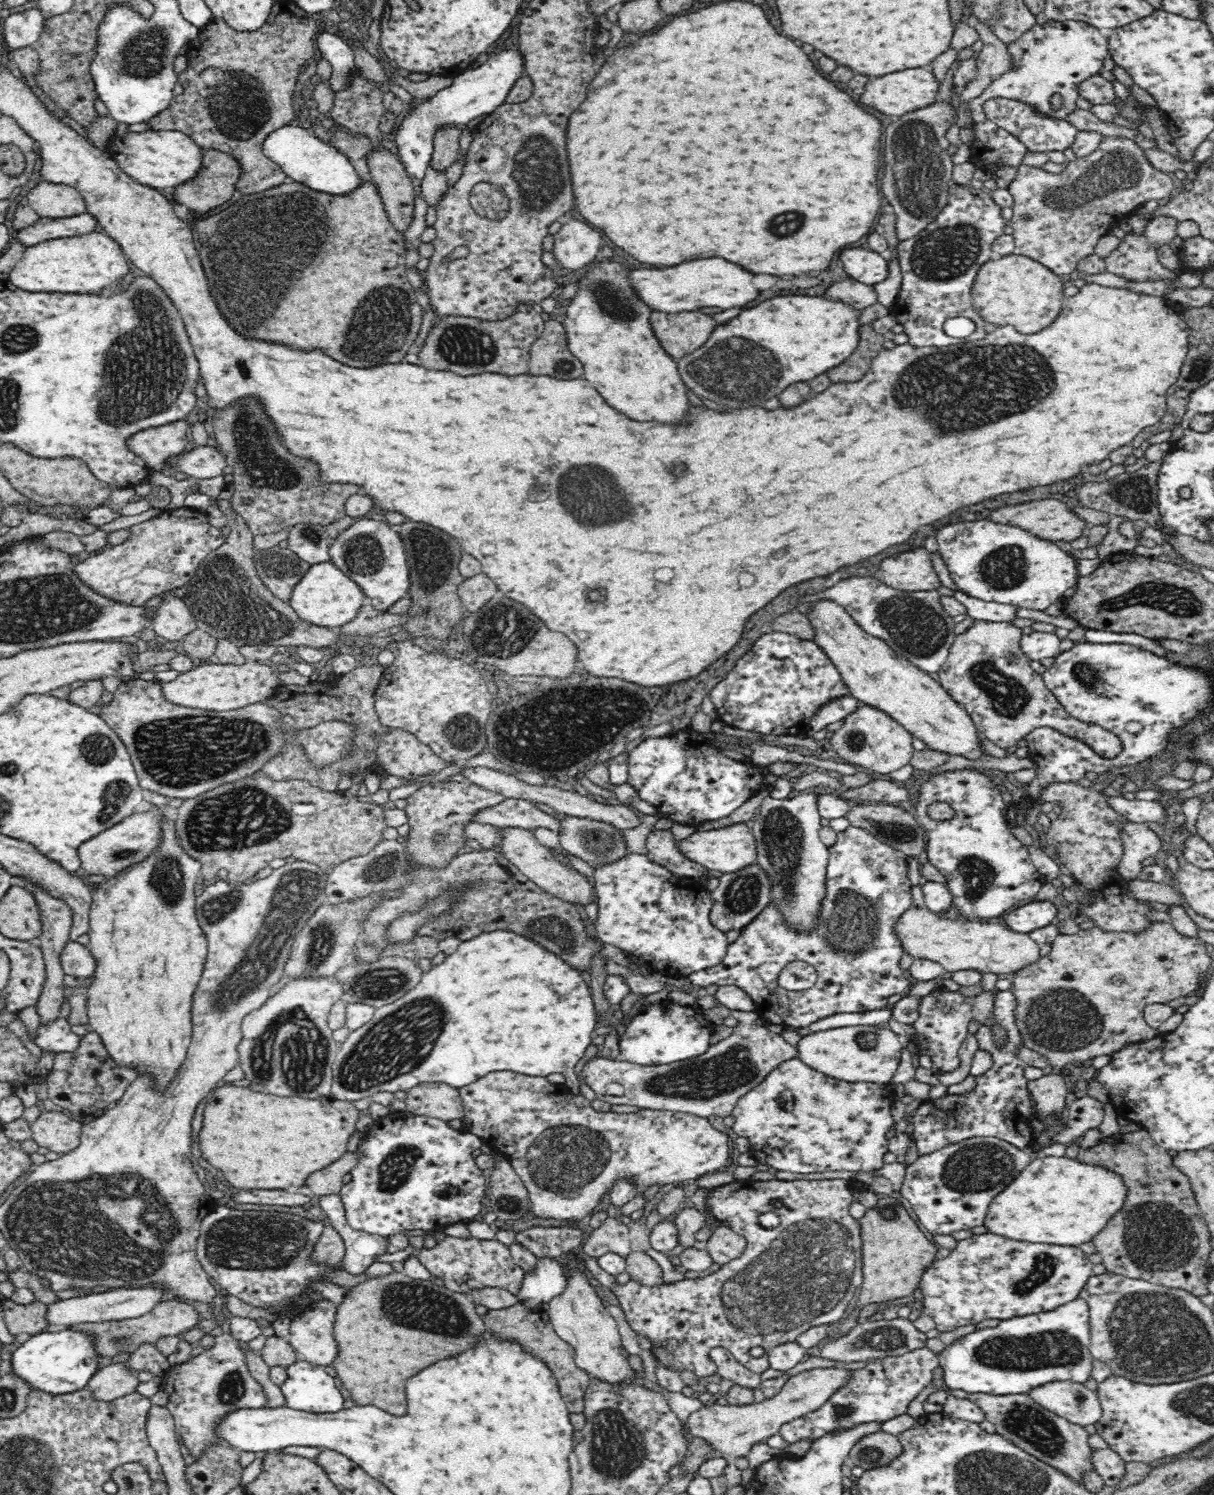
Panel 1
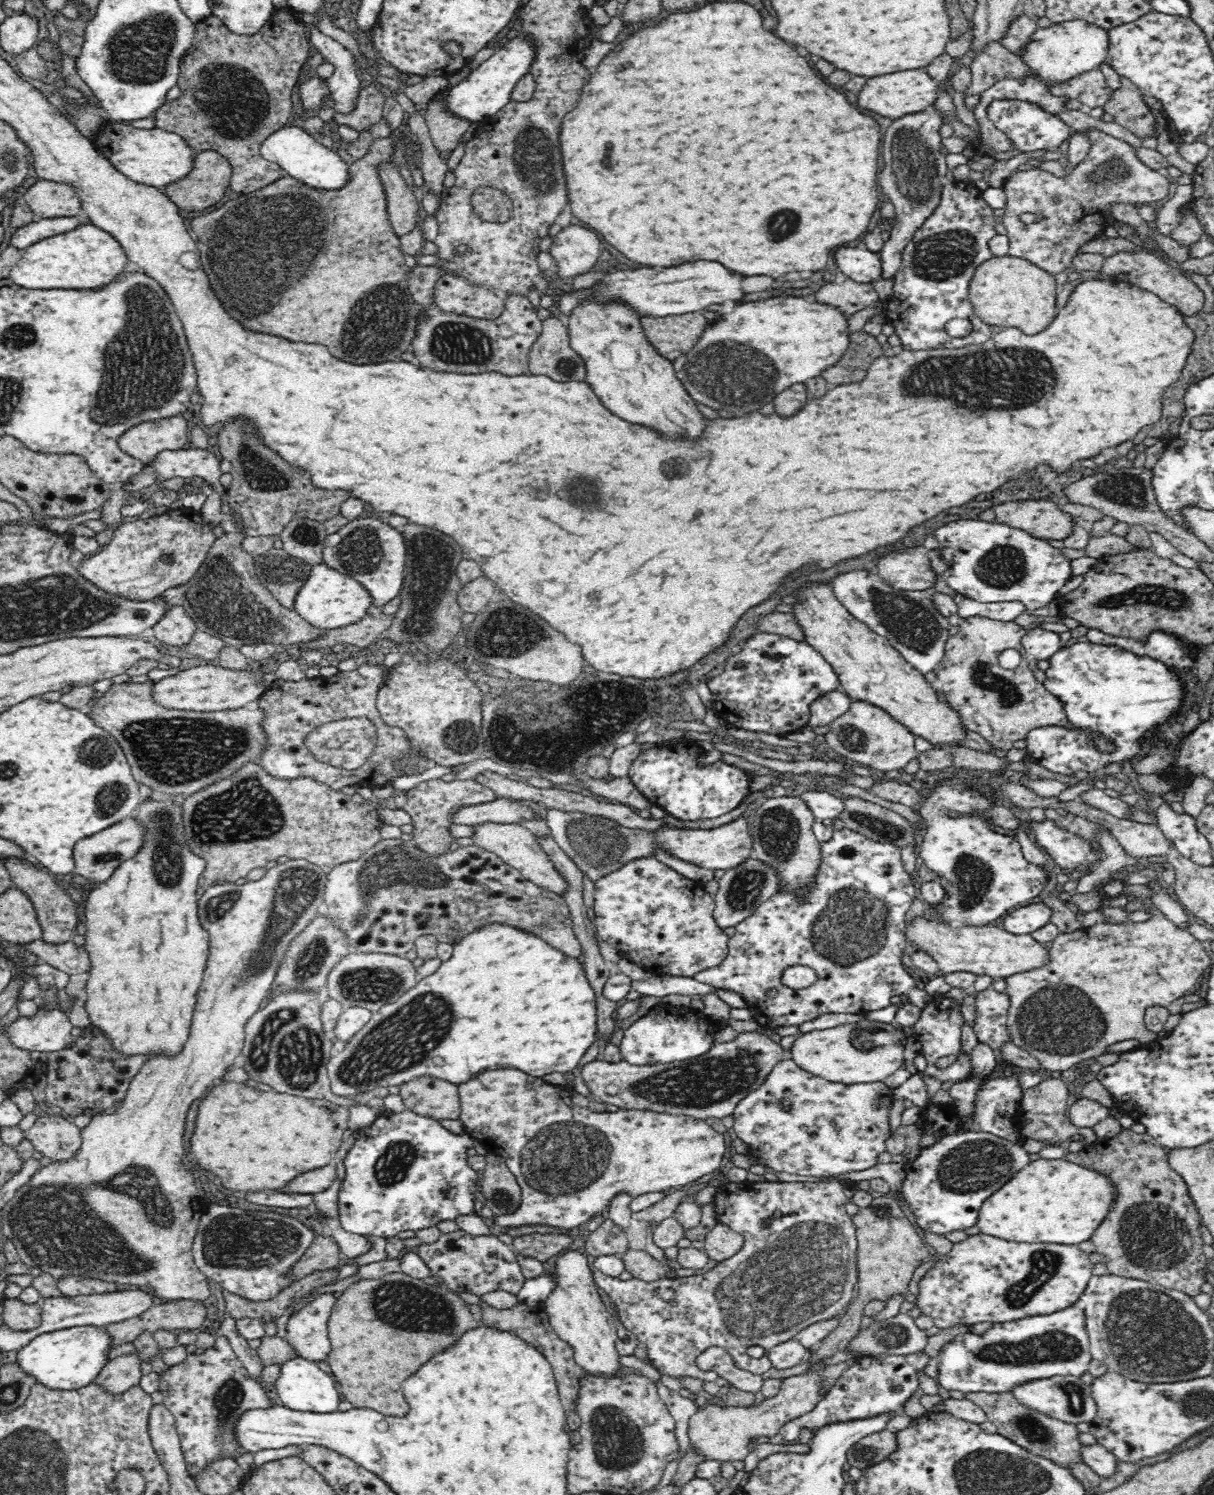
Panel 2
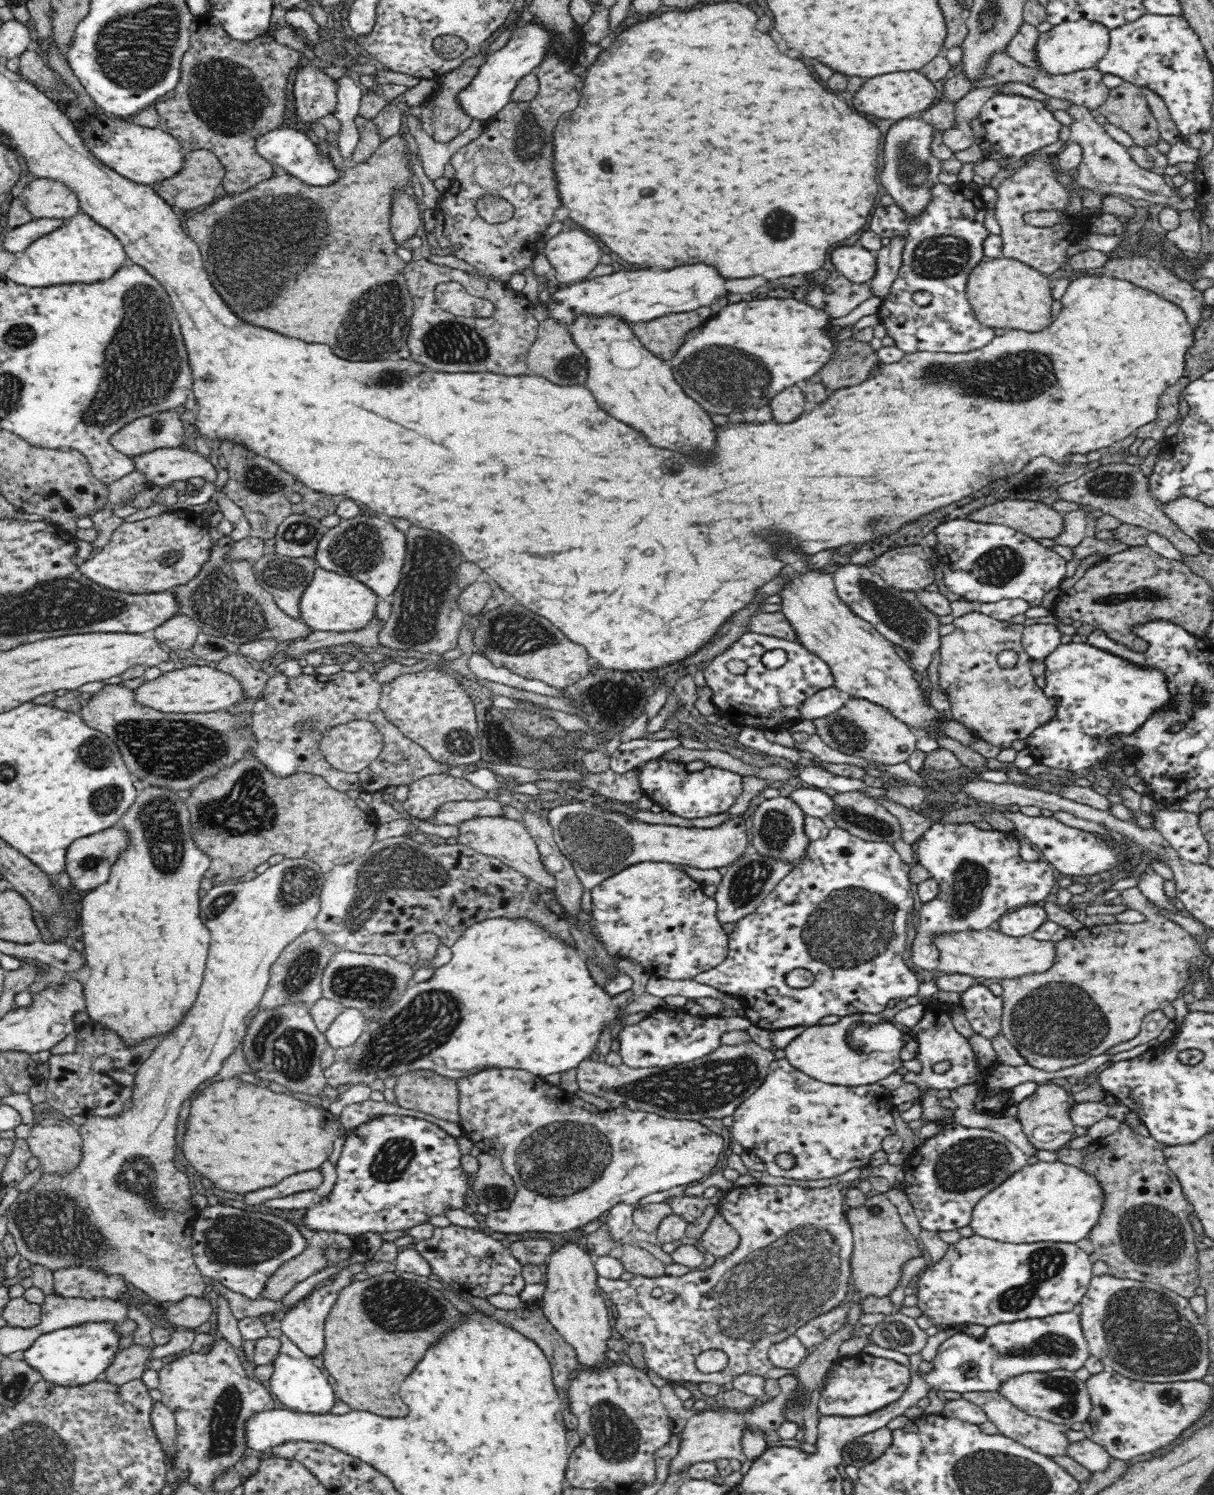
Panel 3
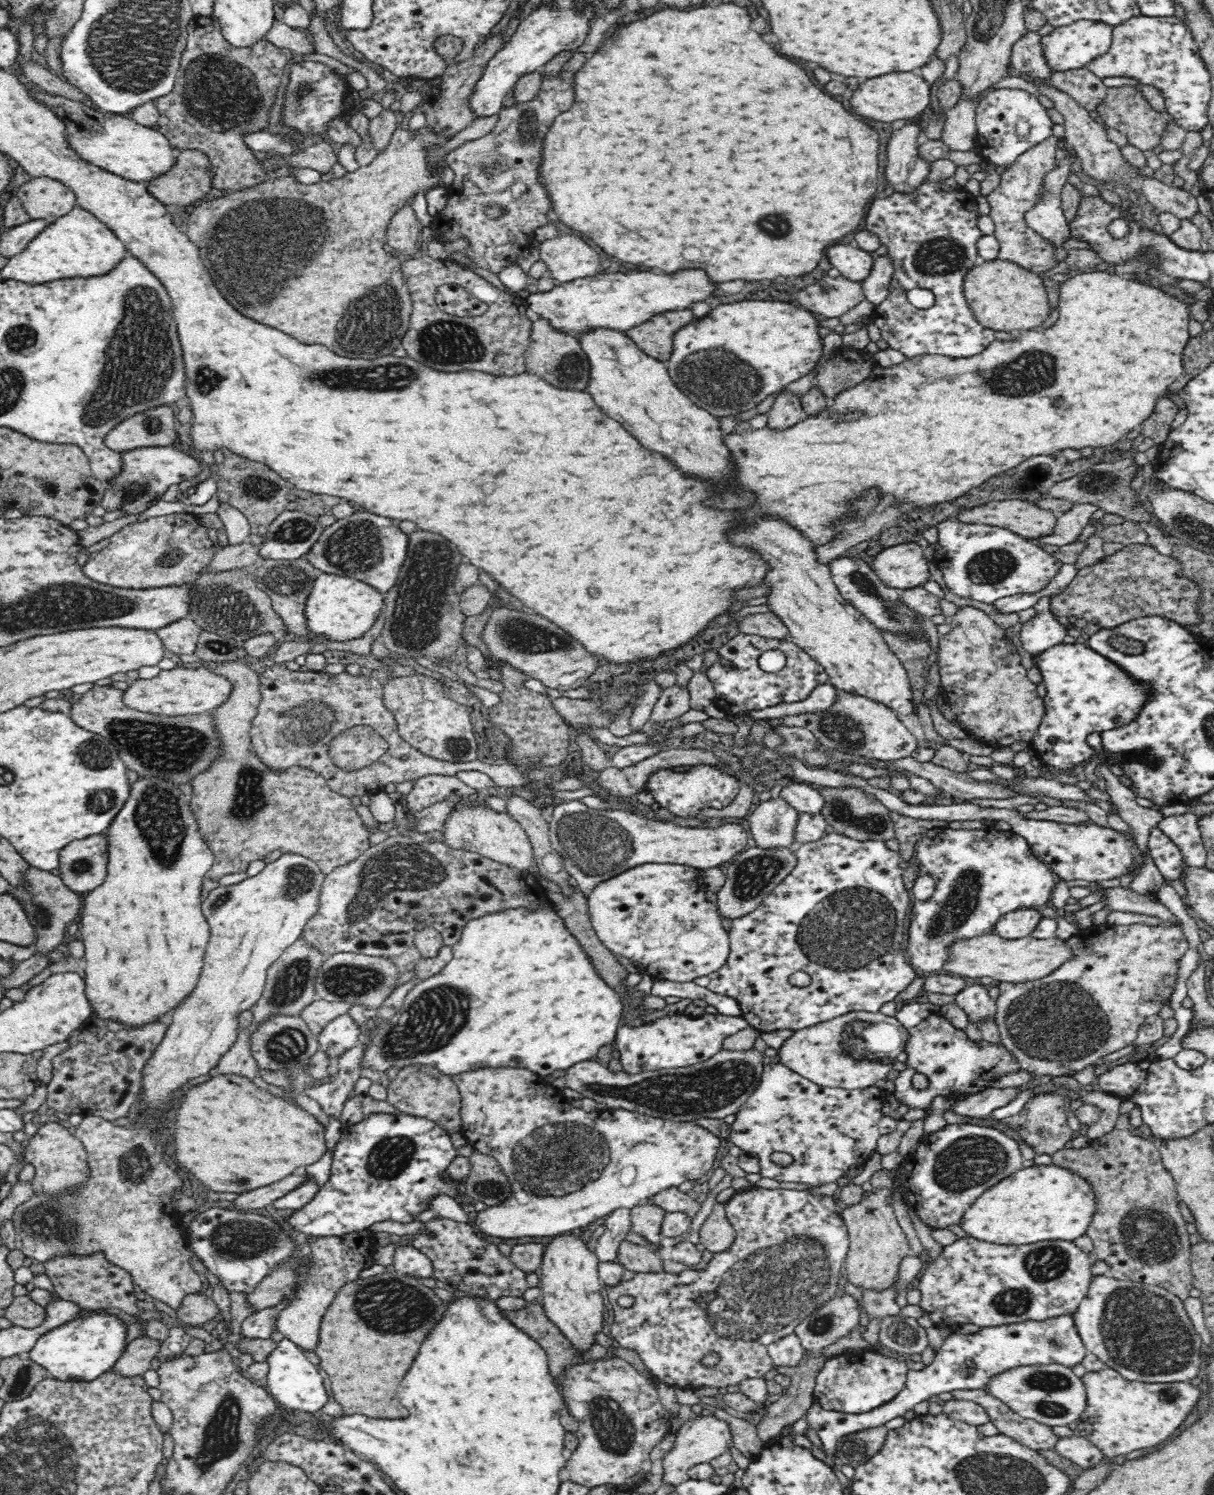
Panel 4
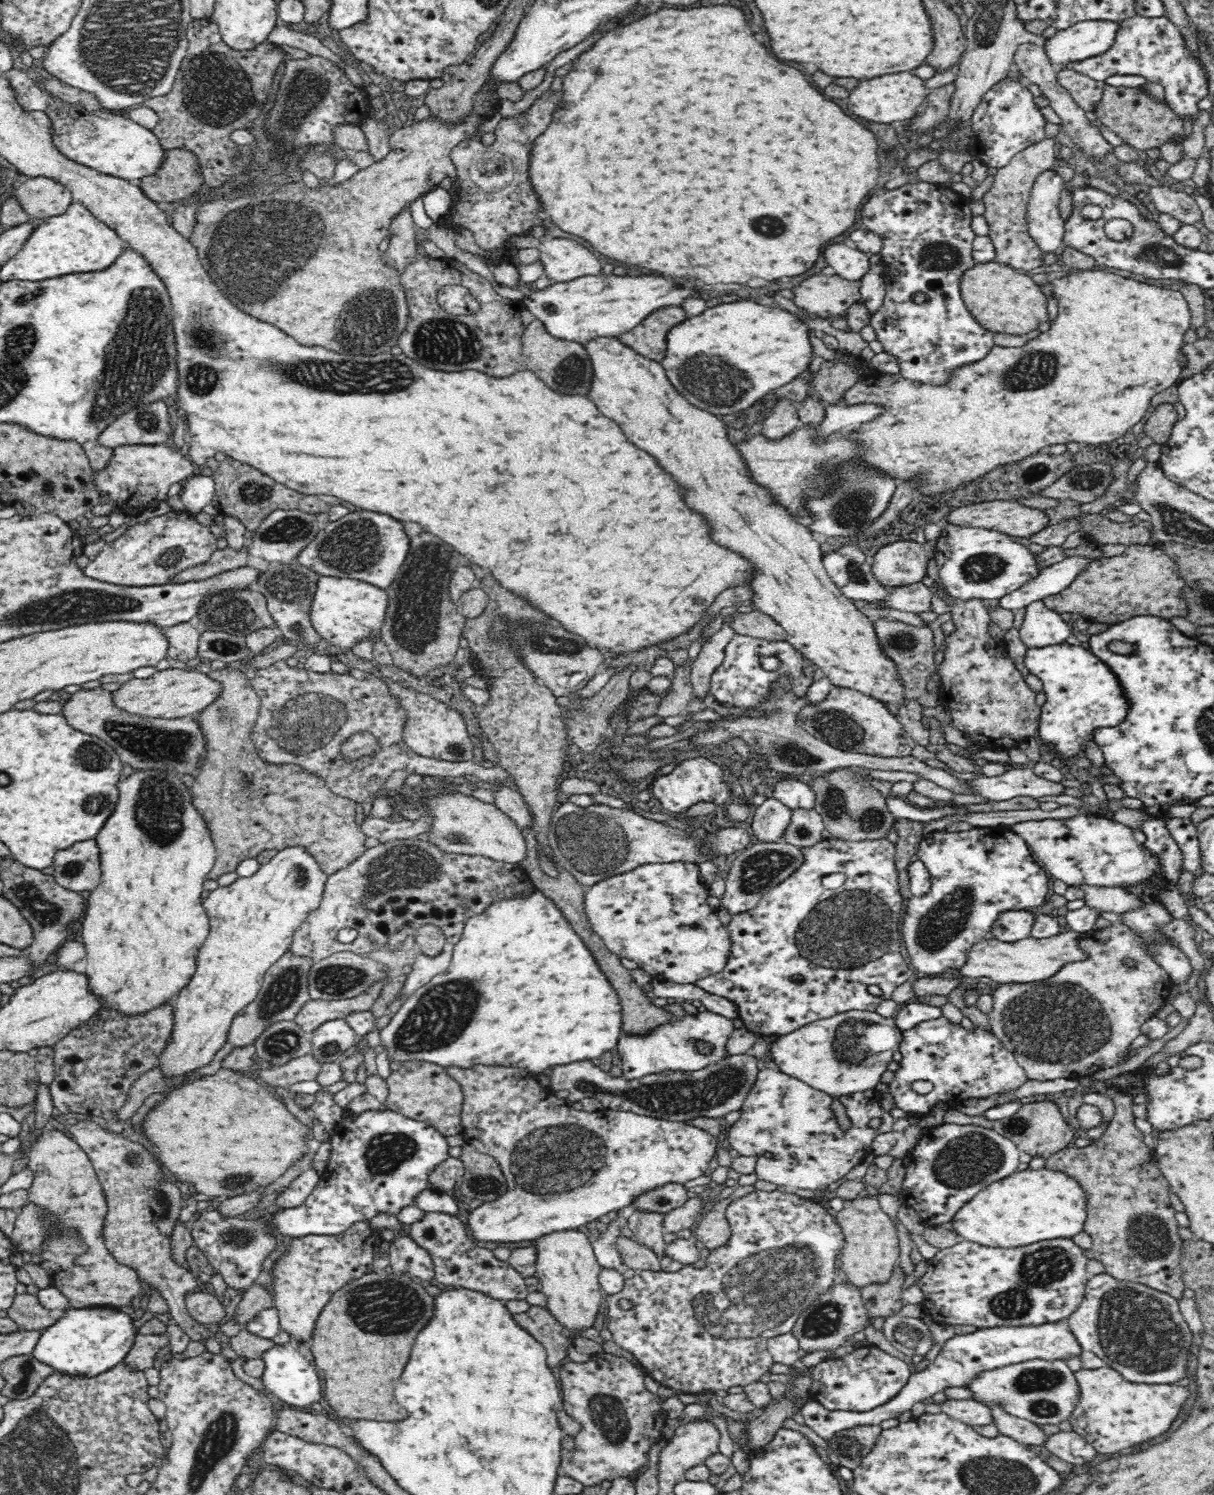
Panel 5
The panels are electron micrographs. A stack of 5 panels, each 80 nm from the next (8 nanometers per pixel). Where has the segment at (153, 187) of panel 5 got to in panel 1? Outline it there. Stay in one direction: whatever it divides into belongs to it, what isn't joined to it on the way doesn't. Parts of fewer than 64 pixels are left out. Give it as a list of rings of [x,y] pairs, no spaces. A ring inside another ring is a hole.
[[[205,149],[205,165],[201,174],[186,185],[178,186],[171,194],[177,204],[184,205],[196,212],[208,212],[216,206],[222,206],[228,202],[238,187],[238,182],[243,176],[243,168],[234,155],[216,149]]]

